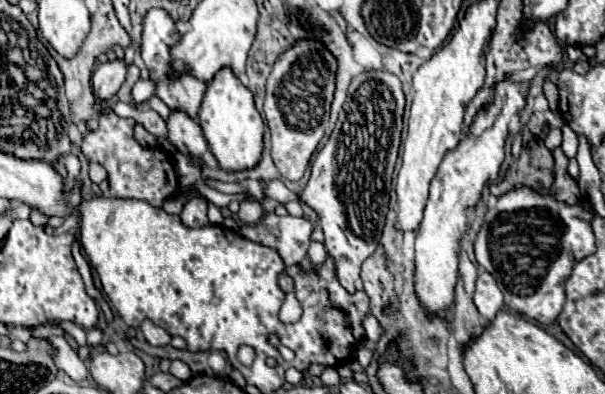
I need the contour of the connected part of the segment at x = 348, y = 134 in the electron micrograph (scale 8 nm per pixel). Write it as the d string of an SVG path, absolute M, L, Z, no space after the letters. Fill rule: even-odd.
M366 71L352 79L338 123L312 163L308 185L296 199L318 213L324 245L336 261L340 285L354 293L360 265L376 251L390 201L390 181L398 157L404 93L400 79L386 71Z

